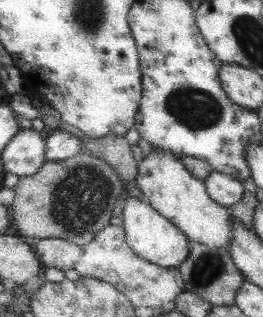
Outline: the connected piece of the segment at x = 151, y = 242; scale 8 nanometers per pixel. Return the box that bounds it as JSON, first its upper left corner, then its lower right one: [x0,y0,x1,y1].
[121,198,191,267]

